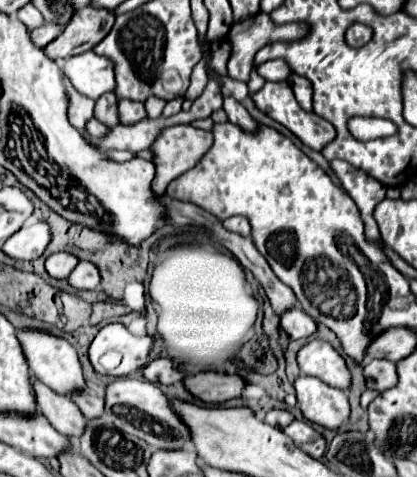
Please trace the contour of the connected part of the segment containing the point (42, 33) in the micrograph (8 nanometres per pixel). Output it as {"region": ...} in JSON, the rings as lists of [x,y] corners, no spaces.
{"region":[[[42,25],[42,27],[38,27],[36,31],[30,31],[30,39],[32,39],[32,43],[36,45],[36,47],[44,47],[44,45],[48,45],[56,35],[60,33],[60,25]]]}

